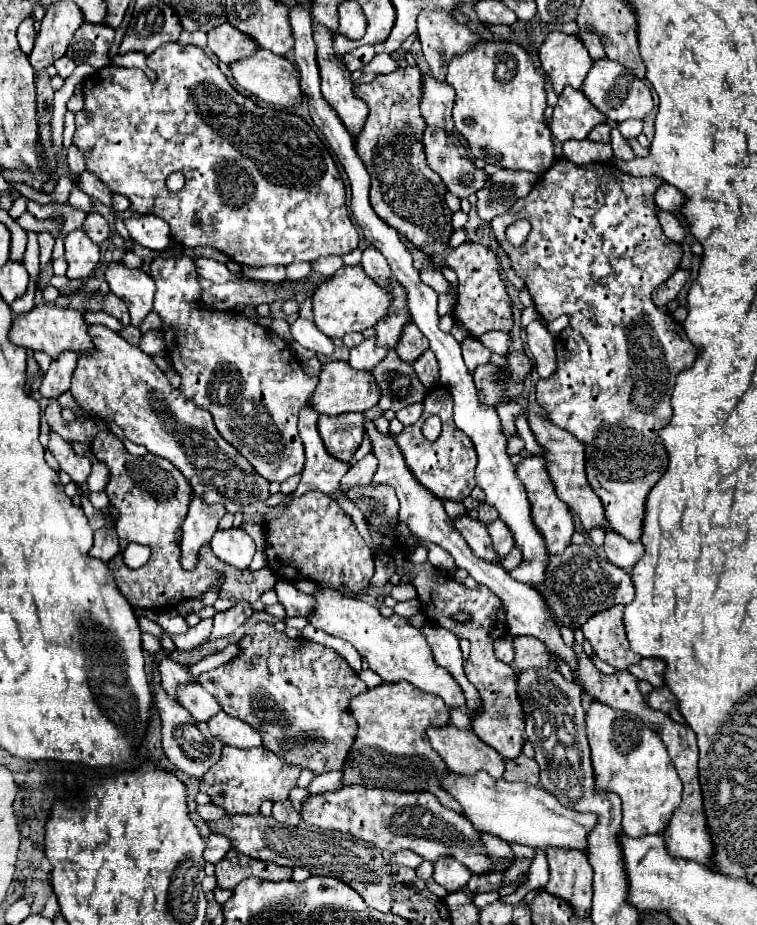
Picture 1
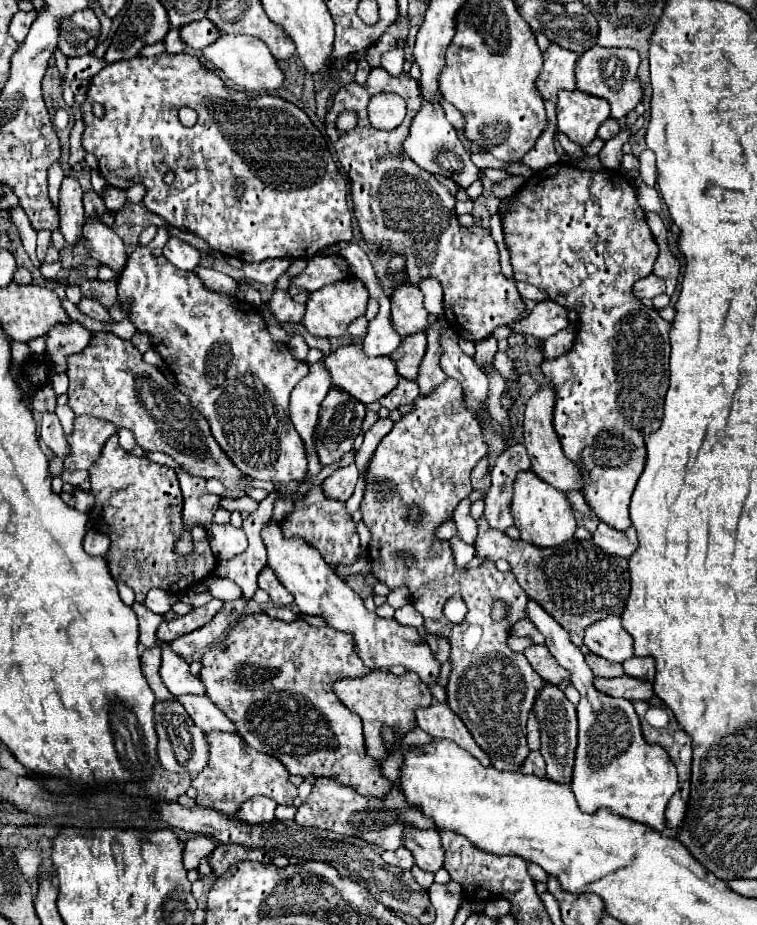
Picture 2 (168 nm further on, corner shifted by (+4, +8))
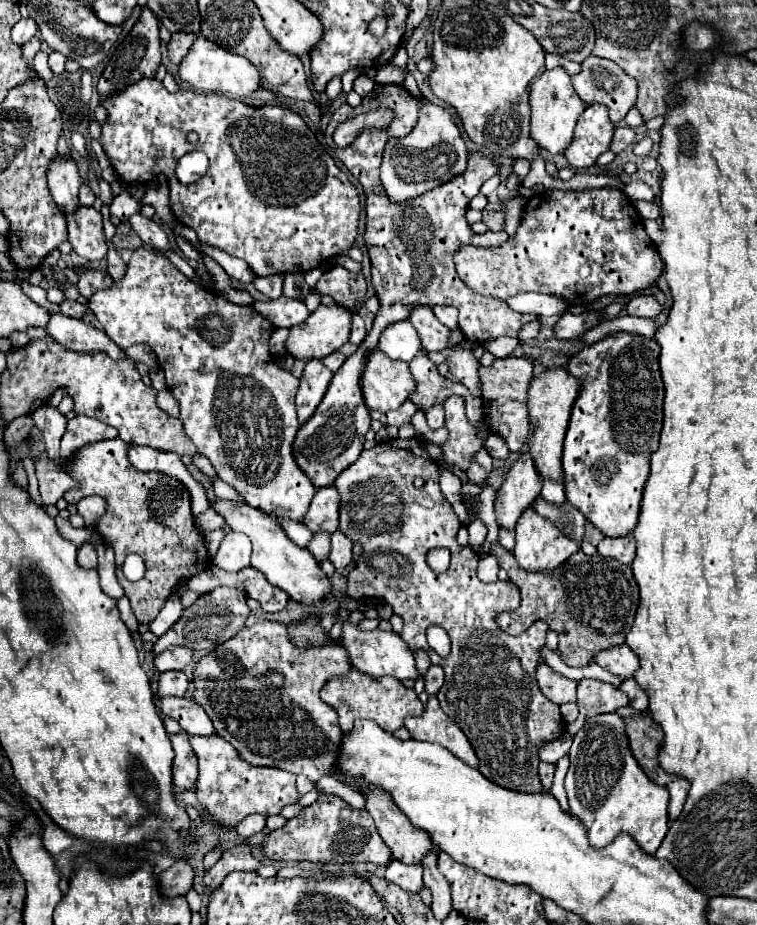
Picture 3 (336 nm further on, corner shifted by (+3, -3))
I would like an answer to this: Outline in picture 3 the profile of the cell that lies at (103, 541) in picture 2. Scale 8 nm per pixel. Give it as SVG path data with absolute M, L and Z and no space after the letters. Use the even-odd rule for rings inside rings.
M85 543L79 547L79 553L77 553L77 563L83 567L83 569L95 569L97 567L97 553L95 553L95 547Z

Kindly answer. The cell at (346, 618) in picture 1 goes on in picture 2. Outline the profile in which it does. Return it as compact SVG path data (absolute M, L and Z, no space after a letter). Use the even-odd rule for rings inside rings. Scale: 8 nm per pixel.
M278 524L264 526L262 528L262 540L264 540L266 548L268 548L268 566L276 572L278 580L294 596L294 602L296 602L296 606L298 606L298 610L302 614L322 616L328 626L332 626L332 628L336 628L340 632L352 634L354 636L354 644L356 644L356 652L358 652L358 656L362 658L362 662L370 670L388 670L390 666L402 664L406 670L416 672L420 676L420 680L424 680L428 686L434 686L436 684L436 676L440 676L440 662L436 662L436 658L432 658L432 652L430 652L428 644L424 642L424 638L418 634L416 628L402 626L394 618L380 618L376 612L370 612L364 606L364 600L344 580L336 578L336 572L324 562L324 558L318 554L318 550L312 550L312 546L308 546L304 540L284 538Z

